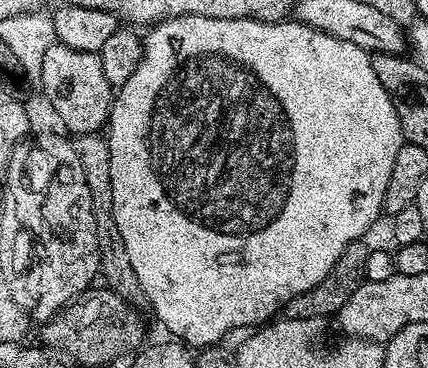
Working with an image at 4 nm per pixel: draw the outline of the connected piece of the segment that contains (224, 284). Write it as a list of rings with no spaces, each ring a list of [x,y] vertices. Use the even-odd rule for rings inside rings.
[[[170,17],[168,21],[160,21],[152,24],[146,30],[142,38],[143,58],[140,59],[138,67],[129,75],[129,79],[123,85],[118,86],[111,102],[111,115],[107,119],[105,126],[105,136],[109,143],[111,158],[109,159],[109,175],[113,175],[113,219],[117,223],[117,231],[121,231],[121,239],[125,239],[125,251],[129,251],[129,263],[133,263],[133,271],[137,271],[137,279],[141,283],[146,304],[151,304],[151,309],[155,312],[155,317],[168,329],[172,338],[178,339],[188,347],[218,346],[226,333],[231,333],[234,329],[250,330],[252,327],[262,326],[270,322],[276,316],[275,313],[282,310],[297,295],[317,287],[325,275],[341,259],[341,251],[349,243],[360,240],[364,236],[363,232],[381,216],[383,200],[386,195],[386,185],[389,183],[390,173],[393,171],[393,161],[397,156],[398,149],[404,145],[405,138],[401,131],[401,123],[397,119],[395,105],[391,102],[391,94],[384,78],[375,70],[372,54],[366,49],[357,47],[353,43],[345,43],[328,33],[322,33],[320,29],[314,29],[301,21],[294,19],[284,19],[282,21],[260,21],[250,17],[241,19],[209,19],[208,17]]]

